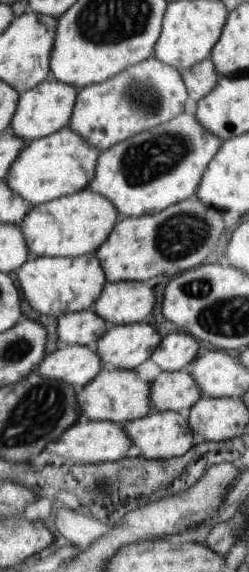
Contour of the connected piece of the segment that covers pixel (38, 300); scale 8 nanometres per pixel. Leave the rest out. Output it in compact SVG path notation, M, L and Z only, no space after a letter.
M96 252L77 257L31 257L16 269L17 283L29 305L43 315L63 315L90 309L102 295L106 272Z

